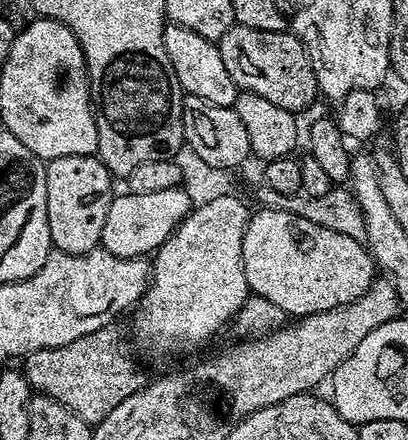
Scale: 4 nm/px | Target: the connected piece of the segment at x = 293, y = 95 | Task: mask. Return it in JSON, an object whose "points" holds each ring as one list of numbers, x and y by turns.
{"points":[[232,24,218,43,222,64,234,79,237,90,262,95,262,99,299,114,318,101,316,72,308,58,307,48,292,31,258,31,254,27]]}

